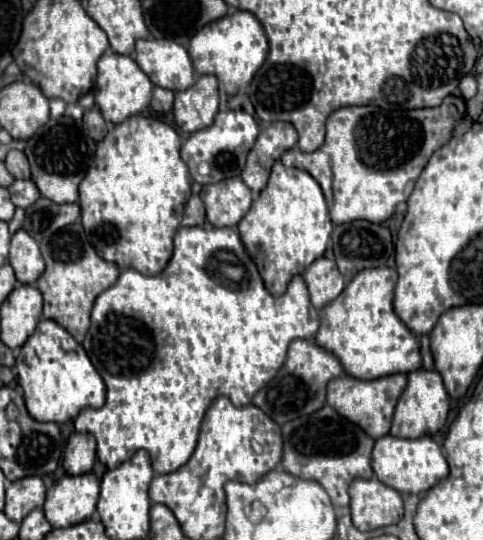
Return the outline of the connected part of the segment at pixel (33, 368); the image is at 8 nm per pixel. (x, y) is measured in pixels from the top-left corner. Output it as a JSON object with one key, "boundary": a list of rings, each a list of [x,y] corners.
{"boundary":[[[40,319],[34,335],[30,335],[20,347],[16,371],[18,383],[24,391],[26,409],[36,421],[66,423],[84,407],[102,407],[106,401],[104,381],[90,363],[86,351],[64,327],[52,319]]]}

